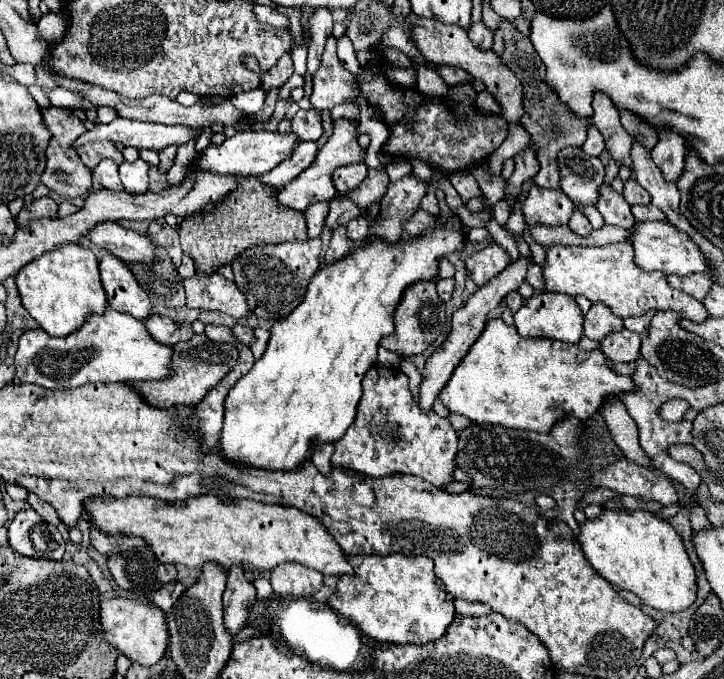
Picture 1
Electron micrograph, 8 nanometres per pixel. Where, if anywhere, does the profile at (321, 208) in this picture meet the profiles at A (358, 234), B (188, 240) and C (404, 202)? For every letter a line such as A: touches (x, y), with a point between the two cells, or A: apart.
A: apart
B: touches (305, 225)
C: apart

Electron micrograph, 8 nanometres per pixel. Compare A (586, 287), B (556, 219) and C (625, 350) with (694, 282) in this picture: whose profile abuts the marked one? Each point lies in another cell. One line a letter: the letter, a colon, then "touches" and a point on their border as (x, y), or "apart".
A: touches (681, 290)
B: apart
C: apart

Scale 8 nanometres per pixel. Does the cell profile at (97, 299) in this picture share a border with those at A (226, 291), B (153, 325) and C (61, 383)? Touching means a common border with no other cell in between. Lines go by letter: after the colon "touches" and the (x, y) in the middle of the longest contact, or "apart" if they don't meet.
A: apart
B: apart
C: touches (74, 329)

